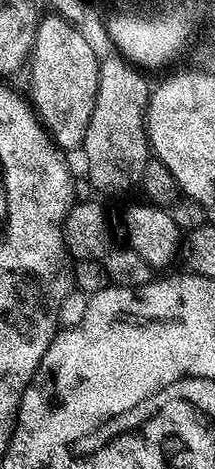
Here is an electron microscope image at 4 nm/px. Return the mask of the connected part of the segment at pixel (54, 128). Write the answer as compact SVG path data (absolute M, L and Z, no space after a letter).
M56 16L48 17L38 21L37 39L33 41L31 105L62 151L80 151L95 108L101 58L96 48L76 30L78 27L74 23Z

